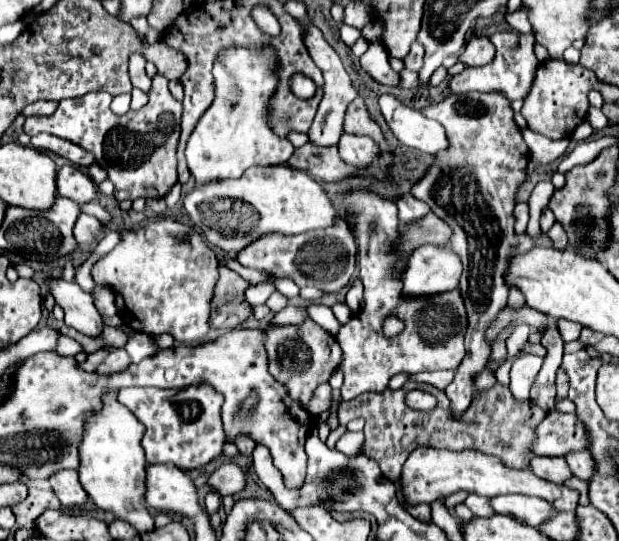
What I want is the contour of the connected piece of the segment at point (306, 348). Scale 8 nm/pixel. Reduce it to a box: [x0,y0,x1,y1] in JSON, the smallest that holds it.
[264,319,342,409]

